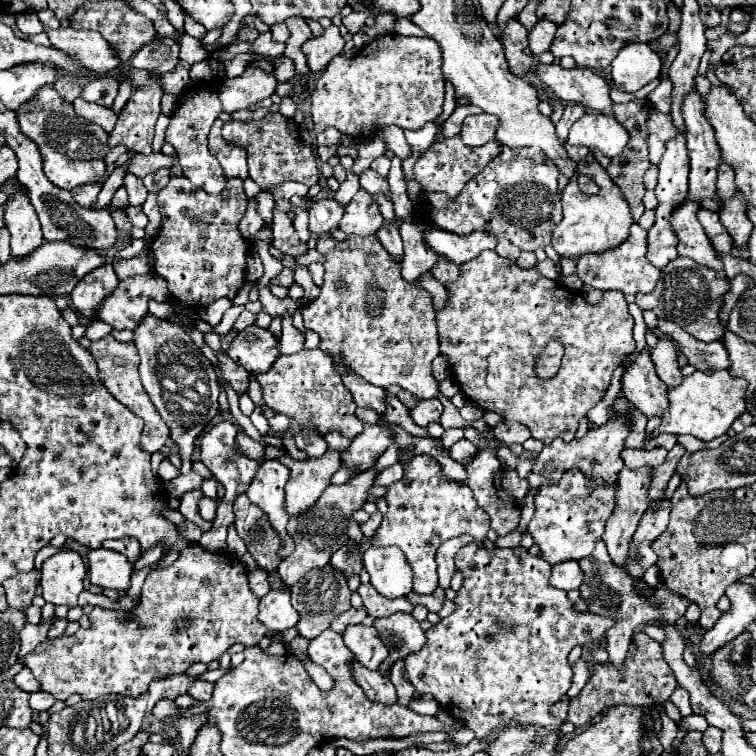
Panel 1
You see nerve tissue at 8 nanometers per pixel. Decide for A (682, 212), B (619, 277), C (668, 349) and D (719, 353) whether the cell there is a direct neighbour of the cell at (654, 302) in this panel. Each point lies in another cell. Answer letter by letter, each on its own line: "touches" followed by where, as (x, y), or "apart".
A: touches (703, 265)
B: touches (653, 287)
C: apart
D: touches (701, 339)

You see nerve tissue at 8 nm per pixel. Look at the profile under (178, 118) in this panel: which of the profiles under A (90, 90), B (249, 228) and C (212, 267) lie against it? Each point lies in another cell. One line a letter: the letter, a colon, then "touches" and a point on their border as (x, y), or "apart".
A: apart
B: apart
C: touches (203, 189)

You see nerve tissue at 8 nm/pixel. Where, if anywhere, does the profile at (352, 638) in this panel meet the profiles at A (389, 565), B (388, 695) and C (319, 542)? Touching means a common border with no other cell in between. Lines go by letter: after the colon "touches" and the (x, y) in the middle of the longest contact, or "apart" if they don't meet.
A: apart
B: touches (366, 666)
C: apart

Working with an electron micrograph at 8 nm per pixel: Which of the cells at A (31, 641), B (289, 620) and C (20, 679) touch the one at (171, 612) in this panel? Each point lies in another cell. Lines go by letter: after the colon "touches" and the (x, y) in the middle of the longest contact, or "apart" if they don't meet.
A: touches (34, 648)
B: touches (258, 616)
C: touches (33, 676)

